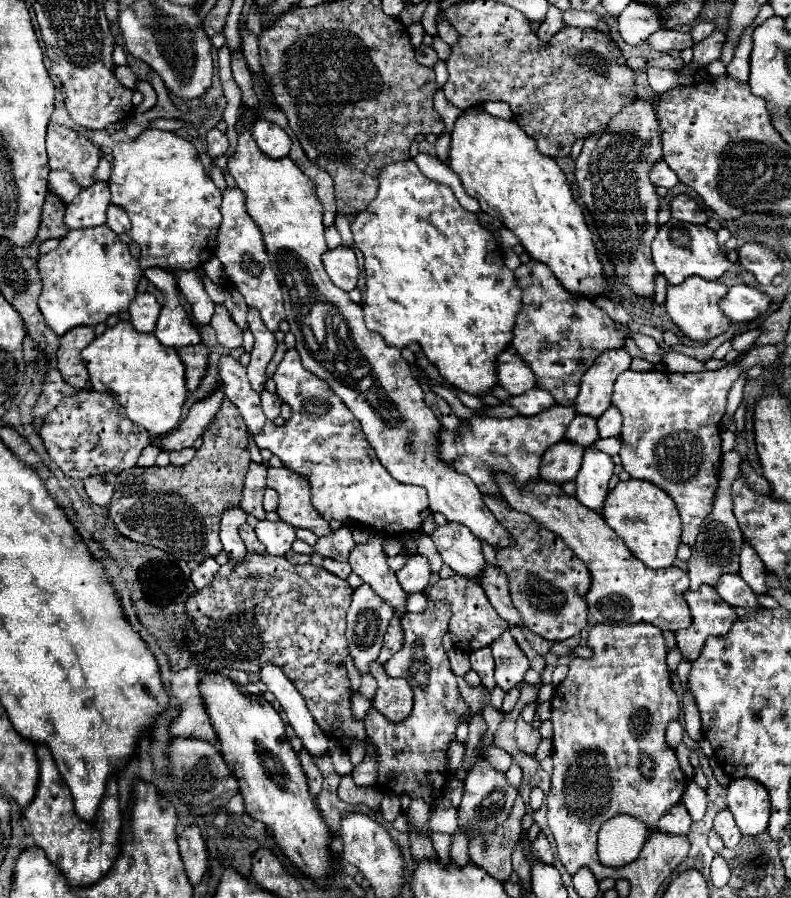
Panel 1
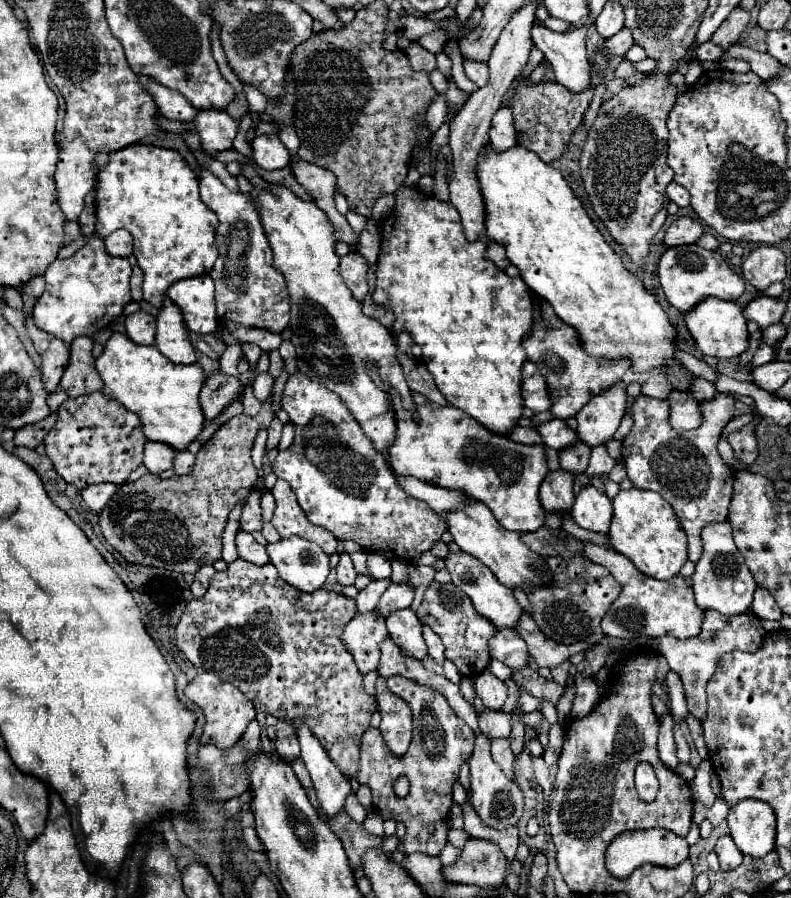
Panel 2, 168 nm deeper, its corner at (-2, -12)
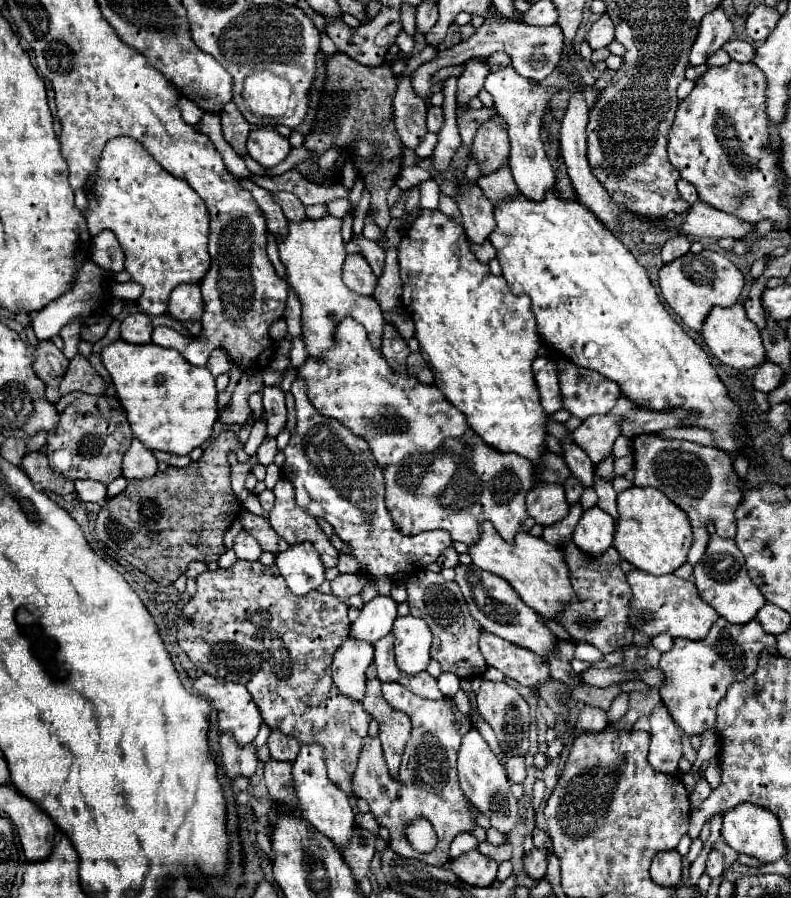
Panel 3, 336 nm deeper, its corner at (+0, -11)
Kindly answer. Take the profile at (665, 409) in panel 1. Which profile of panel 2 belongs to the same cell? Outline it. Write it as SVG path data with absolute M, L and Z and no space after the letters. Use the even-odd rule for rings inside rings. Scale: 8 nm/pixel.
M641 394L631 408L635 424L629 432L629 436L623 440L623 462L627 468L627 478L633 482L635 488L653 490L653 492L661 494L673 506L679 522L685 528L687 538L689 538L689 560L691 562L697 562L703 554L701 530L711 522L725 522L727 520L727 510L729 510L729 502L731 502L731 482L735 480L735 474L721 460L721 456L717 452L717 442L721 438L723 428L733 418L733 410L735 410L735 400L725 394L717 394L713 400L701 402L703 424L697 430L685 432L681 436L669 426L669 402L667 400L655 400L655 398ZM691 506L695 506L695 514L689 514Z

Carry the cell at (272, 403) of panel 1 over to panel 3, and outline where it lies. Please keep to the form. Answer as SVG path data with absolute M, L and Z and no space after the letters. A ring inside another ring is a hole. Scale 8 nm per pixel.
M267 437L267 439L261 443L259 451L257 451L259 463L261 463L261 465L269 465L269 463L273 463L273 459L275 459L275 453L277 453L275 437Z

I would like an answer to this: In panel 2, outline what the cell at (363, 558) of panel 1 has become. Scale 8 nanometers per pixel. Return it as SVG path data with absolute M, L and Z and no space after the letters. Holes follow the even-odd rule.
M409 608L397 610L391 614L391 618L385 620L385 624L387 624L391 640L397 646L401 646L403 654L407 654L409 658L415 658L419 662L423 662L429 656L425 640L423 640L421 622L413 610L409 610Z

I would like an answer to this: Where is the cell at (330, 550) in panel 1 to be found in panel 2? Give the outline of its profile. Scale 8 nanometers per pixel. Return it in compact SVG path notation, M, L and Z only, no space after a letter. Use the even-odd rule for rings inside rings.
M341 554L341 560L339 560L339 566L337 566L337 580L341 586L353 586L357 578L357 572L353 568L353 562L347 554Z

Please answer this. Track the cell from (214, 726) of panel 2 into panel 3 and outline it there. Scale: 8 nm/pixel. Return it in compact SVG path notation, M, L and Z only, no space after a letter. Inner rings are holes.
M201 675L195 681L193 689L201 697L209 699L211 707L217 711L217 731L219 733L231 733L235 737L237 745L249 745L257 737L257 731L259 731L259 725L263 723L263 719L259 715L257 705L249 697L249 691L243 685L237 685L233 681L221 681L221 679L215 679L209 675Z

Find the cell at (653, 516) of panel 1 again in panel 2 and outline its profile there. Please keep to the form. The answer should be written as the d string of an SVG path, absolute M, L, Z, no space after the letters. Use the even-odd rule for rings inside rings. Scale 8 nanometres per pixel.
M621 490L613 498L613 522L609 538L617 552L627 556L643 574L657 580L677 576L679 568L687 562L687 536L677 520L677 514L669 502L649 490Z

